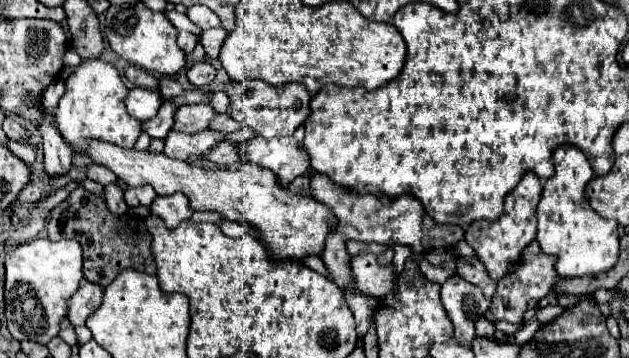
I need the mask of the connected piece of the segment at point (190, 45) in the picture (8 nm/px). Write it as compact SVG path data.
M180 30L180 32L178 32L178 46L180 46L186 54L190 54L196 44L198 44L198 36L194 36L192 32L186 32L186 30Z

